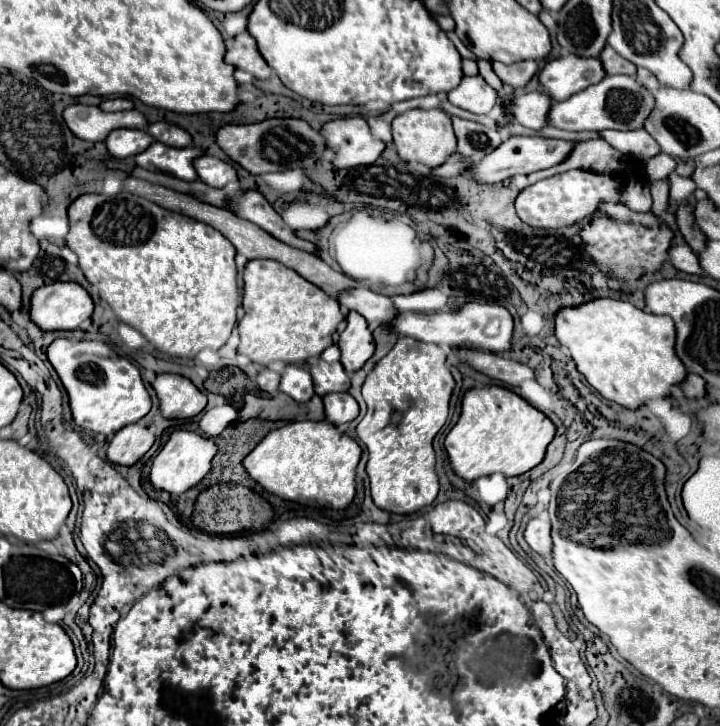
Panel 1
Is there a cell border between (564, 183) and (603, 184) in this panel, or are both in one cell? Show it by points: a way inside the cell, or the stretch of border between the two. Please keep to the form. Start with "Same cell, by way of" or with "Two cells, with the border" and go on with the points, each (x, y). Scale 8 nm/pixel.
Same cell, by way of (587, 184)

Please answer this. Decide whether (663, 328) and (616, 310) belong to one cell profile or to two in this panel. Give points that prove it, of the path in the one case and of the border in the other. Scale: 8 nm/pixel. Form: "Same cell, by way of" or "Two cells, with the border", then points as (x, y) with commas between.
Same cell, by way of (641, 318)

